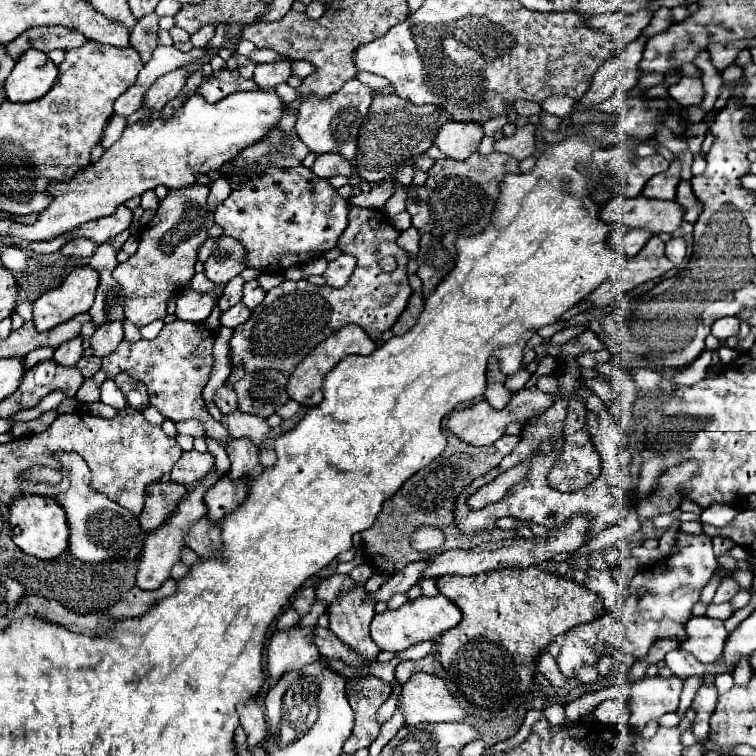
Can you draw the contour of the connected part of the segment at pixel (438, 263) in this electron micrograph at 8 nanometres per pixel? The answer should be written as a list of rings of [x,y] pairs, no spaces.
[[[474,152],[470,158],[466,160],[438,160],[430,172],[428,172],[428,180],[424,186],[408,186],[410,188],[410,196],[406,202],[406,210],[412,216],[412,226],[418,228],[420,232],[420,254],[418,254],[418,276],[422,280],[422,292],[424,296],[430,296],[434,292],[434,288],[440,284],[440,280],[454,268],[456,262],[456,248],[454,248],[454,240],[458,236],[472,236],[478,234],[480,230],[484,230],[490,224],[490,206],[496,202],[498,194],[500,194],[500,182],[504,178],[504,174],[508,172],[520,172],[518,168],[518,160],[508,156],[508,154],[498,154],[492,152],[488,156],[480,156],[478,152]]]

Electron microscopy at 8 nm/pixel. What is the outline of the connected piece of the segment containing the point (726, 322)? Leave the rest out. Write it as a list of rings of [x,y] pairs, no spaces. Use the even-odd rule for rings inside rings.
[[[724,316],[712,324],[712,336],[716,336],[718,340],[738,336],[738,330],[740,330],[740,318],[738,316]]]

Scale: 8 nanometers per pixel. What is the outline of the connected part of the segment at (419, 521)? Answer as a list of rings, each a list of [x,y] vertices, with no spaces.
[[[446,428],[446,438],[448,438],[448,446],[444,448],[442,456],[434,462],[430,462],[426,468],[418,470],[412,478],[408,478],[408,482],[390,498],[384,502],[382,512],[378,514],[376,522],[372,524],[372,528],[362,532],[364,538],[364,554],[366,554],[366,562],[376,570],[376,572],[388,572],[388,574],[396,574],[400,572],[406,564],[414,562],[414,560],[424,560],[428,556],[428,552],[418,552],[410,546],[410,534],[424,524],[432,524],[438,526],[445,536],[443,549],[466,549],[476,548],[484,542],[492,542],[492,540],[504,540],[504,538],[516,538],[518,534],[514,530],[482,530],[478,534],[464,534],[456,522],[454,522],[454,500],[450,500],[450,496],[458,496],[462,494],[462,490],[466,488],[466,478],[478,478],[488,474],[492,468],[496,468],[500,464],[500,460],[512,452],[512,448],[518,444],[518,436],[502,436],[500,440],[496,440],[490,446],[472,446],[462,442],[460,438],[456,438],[448,428]]]

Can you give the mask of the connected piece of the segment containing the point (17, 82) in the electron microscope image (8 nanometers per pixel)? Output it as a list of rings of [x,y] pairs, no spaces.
[[[26,50],[6,78],[6,98],[10,102],[32,102],[42,98],[58,76],[56,64],[40,50]]]

